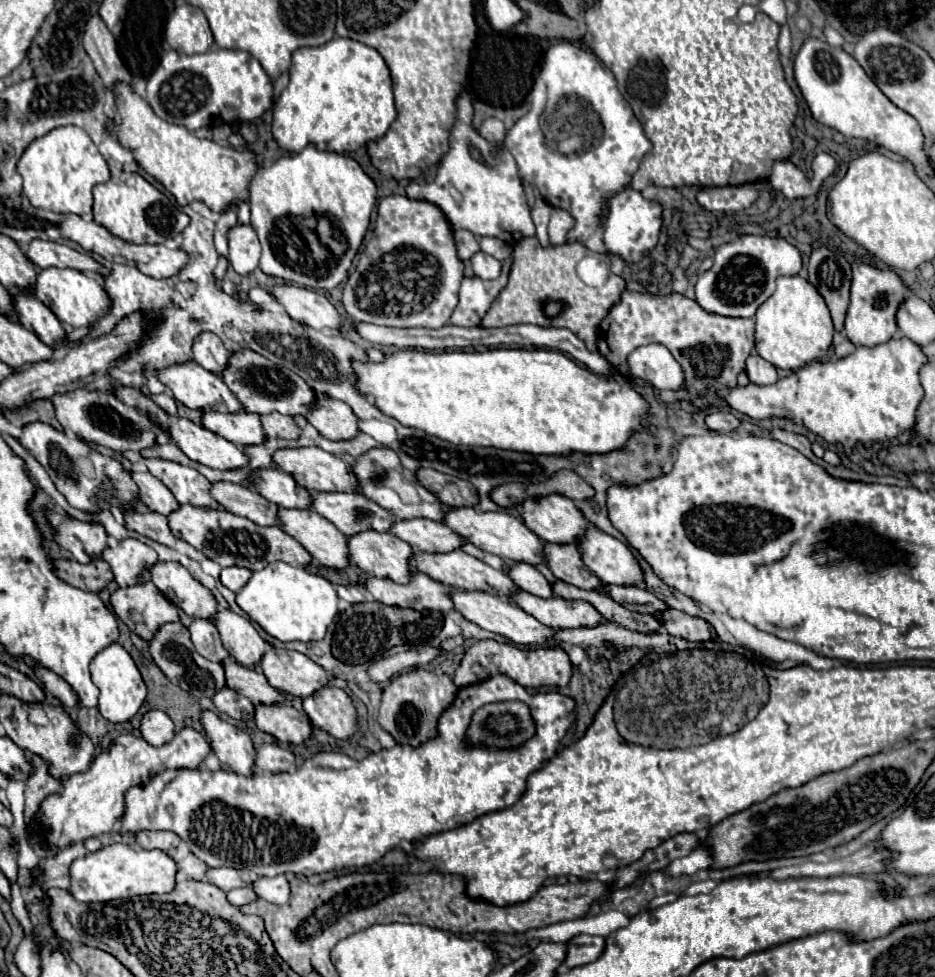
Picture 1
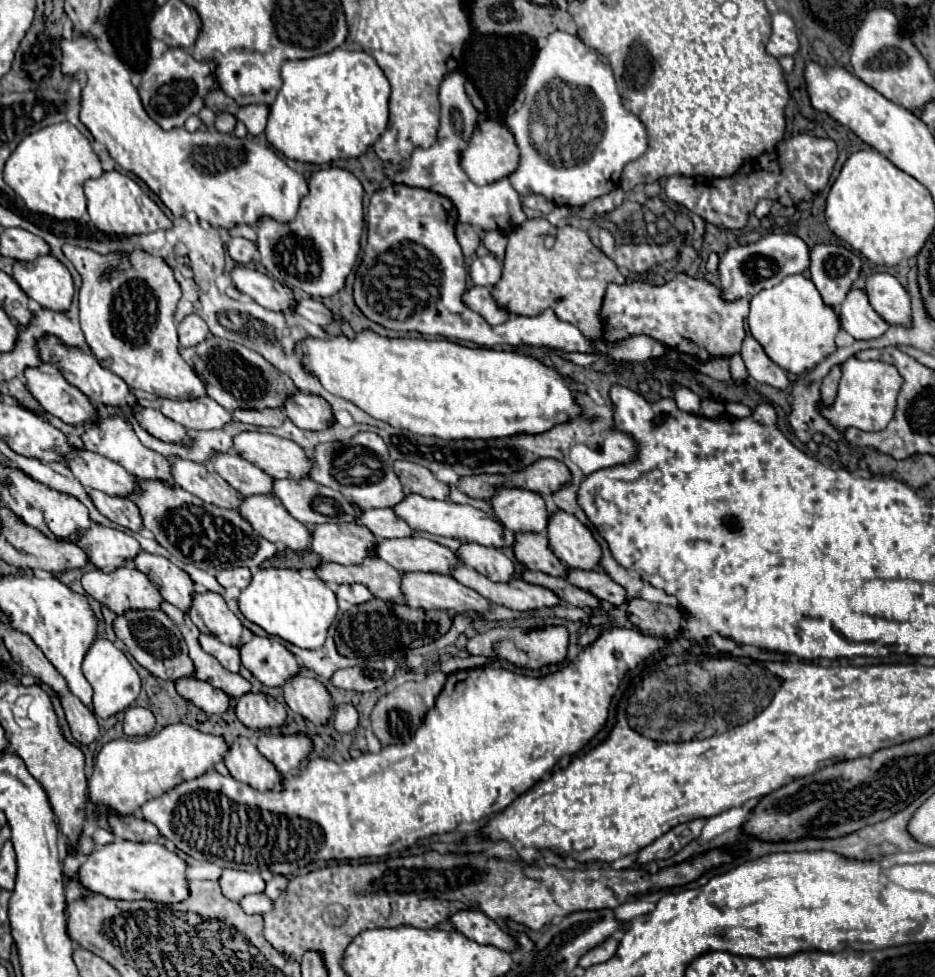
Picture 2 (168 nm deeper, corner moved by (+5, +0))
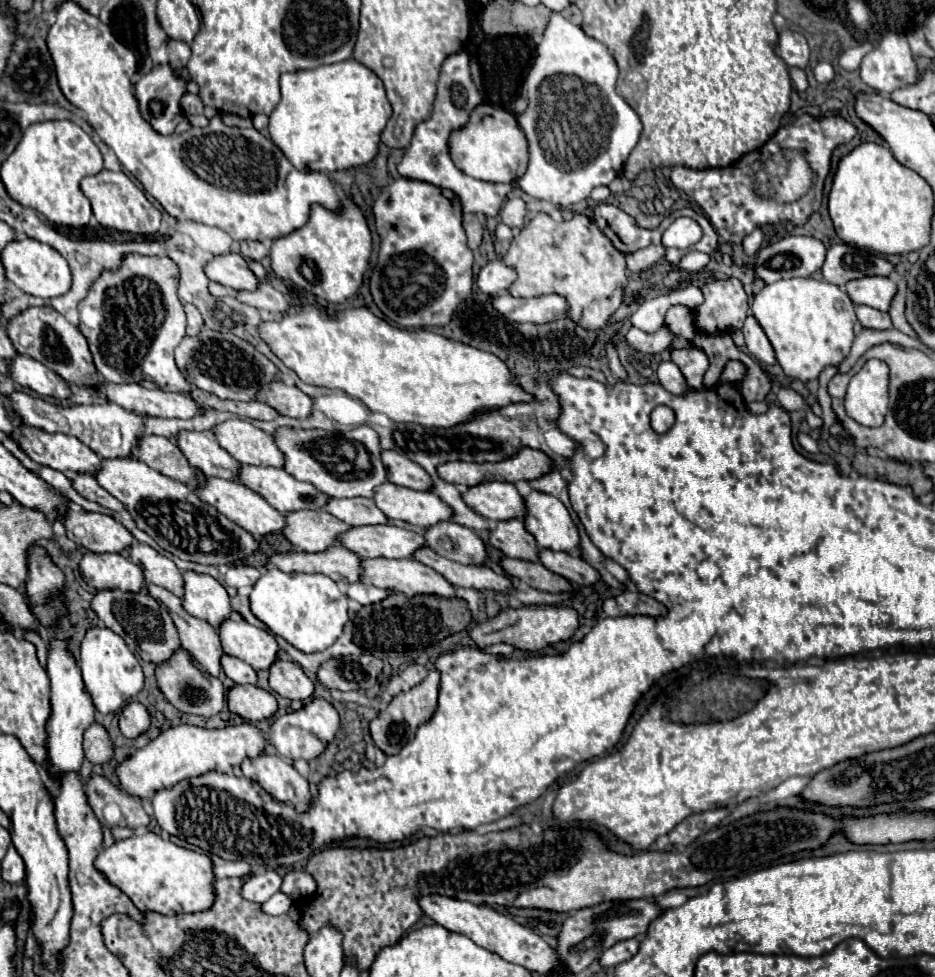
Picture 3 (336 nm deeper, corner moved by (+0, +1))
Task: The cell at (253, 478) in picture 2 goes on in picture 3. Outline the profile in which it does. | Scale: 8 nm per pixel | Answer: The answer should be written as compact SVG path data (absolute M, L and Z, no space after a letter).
M178 432L172 442L182 450L188 464L206 476L234 480L238 474L240 464L206 432Z

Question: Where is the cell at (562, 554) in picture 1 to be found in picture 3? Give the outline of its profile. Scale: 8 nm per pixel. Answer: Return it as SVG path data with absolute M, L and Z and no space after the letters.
M512 518L506 522L498 522L494 530L490 530L490 546L498 548L502 554L520 560L538 560L538 546L532 534L526 532L520 518Z

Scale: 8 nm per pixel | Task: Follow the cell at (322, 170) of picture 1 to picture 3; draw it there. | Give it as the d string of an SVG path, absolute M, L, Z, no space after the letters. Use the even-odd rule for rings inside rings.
M314 204L306 226L272 242L270 260L272 260L272 270L278 278L312 292L316 298L326 300L328 304L342 304L348 298L352 298L362 286L364 274L368 270L370 252L372 252L372 236L356 204L350 204L340 212L330 212ZM306 262L312 262L314 280L306 280L302 276L302 264Z

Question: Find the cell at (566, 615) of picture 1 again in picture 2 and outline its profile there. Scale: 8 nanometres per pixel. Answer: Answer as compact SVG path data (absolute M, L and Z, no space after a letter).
M459 565L453 571L453 577L463 583L465 587L475 589L485 599L489 599L495 605L503 605L513 611L535 611L545 607L557 607L561 603L559 595L551 593L549 589L529 585L523 579L513 579L511 583L495 583L481 573L475 573L471 567Z

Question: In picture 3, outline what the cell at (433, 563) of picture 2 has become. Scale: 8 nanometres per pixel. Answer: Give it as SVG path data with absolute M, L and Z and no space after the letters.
M390 524L350 528L336 542L362 558L412 558L412 552L424 546L420 534Z

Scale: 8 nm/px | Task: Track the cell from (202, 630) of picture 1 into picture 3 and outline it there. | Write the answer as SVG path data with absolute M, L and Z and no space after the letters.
M222 656L222 668L228 678L232 678L236 684L256 684L256 670L248 664L244 664L238 658Z

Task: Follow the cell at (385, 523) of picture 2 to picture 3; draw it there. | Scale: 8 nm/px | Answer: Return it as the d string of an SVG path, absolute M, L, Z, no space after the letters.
M330 498L324 508L328 514L340 518L348 526L364 524L386 524L386 516L376 508L370 498Z

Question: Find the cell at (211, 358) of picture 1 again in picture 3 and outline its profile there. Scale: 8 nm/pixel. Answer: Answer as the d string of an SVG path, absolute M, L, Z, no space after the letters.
M184 304L184 312L186 312L186 318L188 318L186 334L188 336L196 336L200 332L200 328L204 326L202 316L200 316L200 312L198 312L198 308L194 304Z

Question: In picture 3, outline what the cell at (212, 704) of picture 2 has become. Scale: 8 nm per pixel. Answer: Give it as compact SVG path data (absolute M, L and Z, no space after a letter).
M178 648L168 660L156 664L156 684L164 700L170 702L174 708L178 708L184 714L198 714L198 716L208 718L208 716L220 714L224 706L226 690L222 682L216 676L208 676L208 672L204 672L200 664L196 664L196 660L192 660L192 656L184 652L184 648Z

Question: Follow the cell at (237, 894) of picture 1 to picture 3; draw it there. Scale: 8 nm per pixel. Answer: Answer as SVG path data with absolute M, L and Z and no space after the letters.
M276 892L270 900L266 900L266 902L262 904L262 910L264 910L266 914L278 916L278 914L286 914L286 912L290 910L290 906L292 906L292 900L290 900L288 896L284 896L284 892Z

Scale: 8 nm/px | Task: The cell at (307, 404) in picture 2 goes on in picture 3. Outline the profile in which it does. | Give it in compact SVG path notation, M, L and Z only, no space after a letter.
M284 382L264 384L264 388L256 392L256 400L292 418L308 418L312 410L312 400L296 386L286 386Z

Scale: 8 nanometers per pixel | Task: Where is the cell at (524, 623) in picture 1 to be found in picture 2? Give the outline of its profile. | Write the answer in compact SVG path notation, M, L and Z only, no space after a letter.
M403 573L403 593L409 607L447 609L467 615L471 615L471 611L477 615L489 611L489 601L485 597L449 575Z

